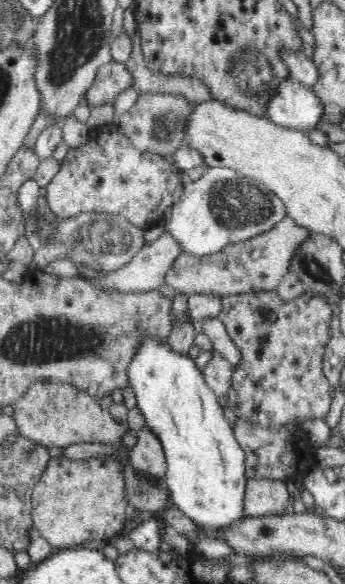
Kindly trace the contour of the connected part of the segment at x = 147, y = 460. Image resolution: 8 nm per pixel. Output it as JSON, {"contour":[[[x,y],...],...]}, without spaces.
{"contour":[[[146,426],[134,434],[137,436],[137,444],[130,451],[129,462],[132,463],[132,467],[138,471],[146,471],[148,477],[164,477],[167,462],[160,439]]]}

